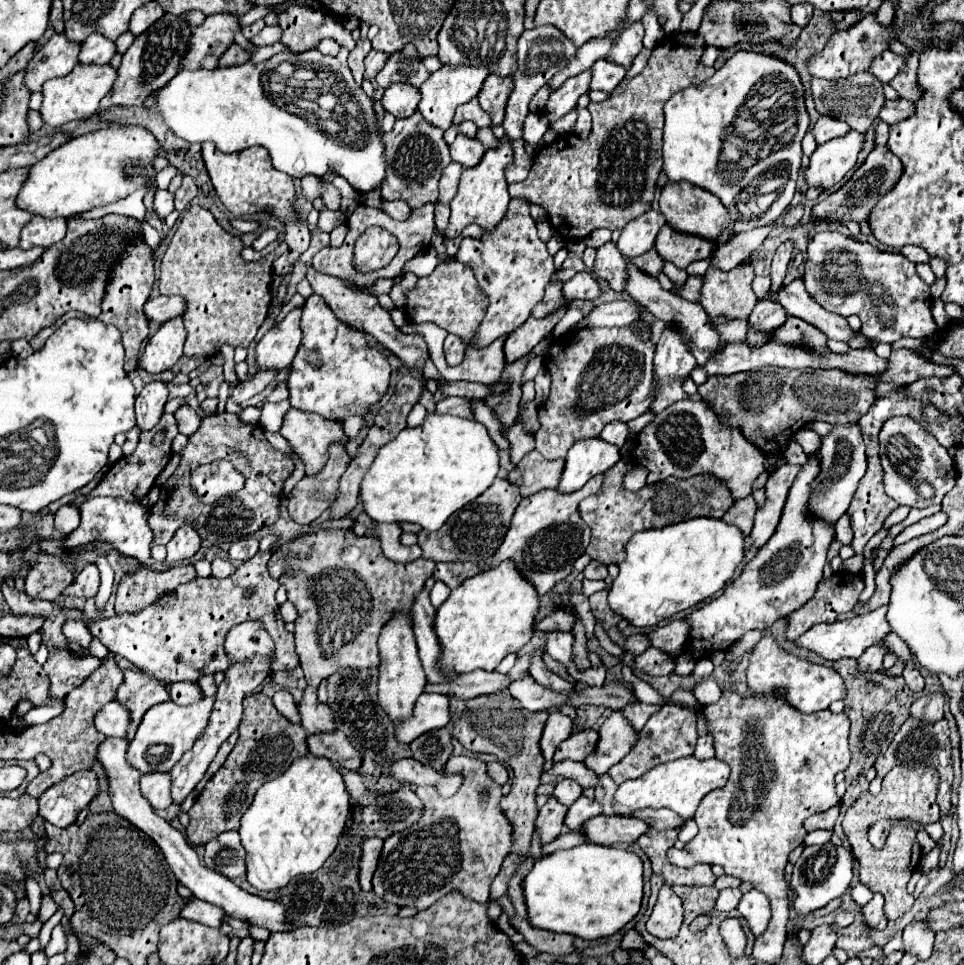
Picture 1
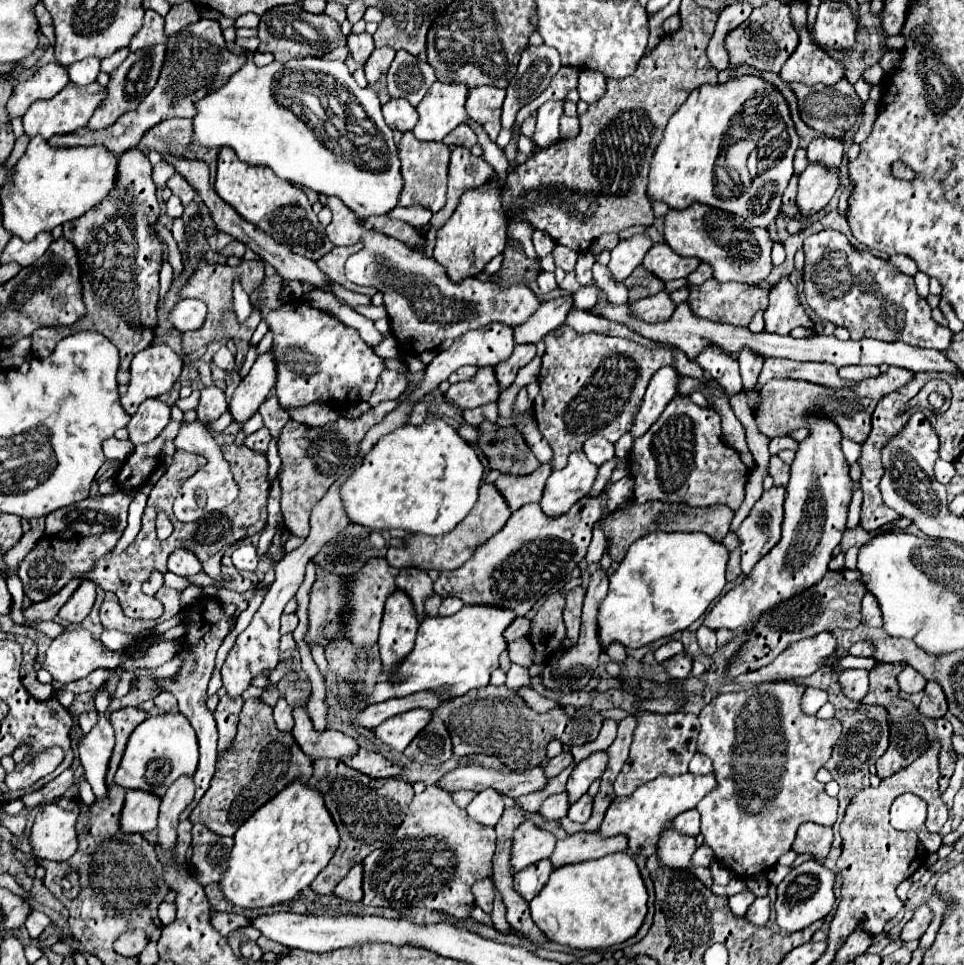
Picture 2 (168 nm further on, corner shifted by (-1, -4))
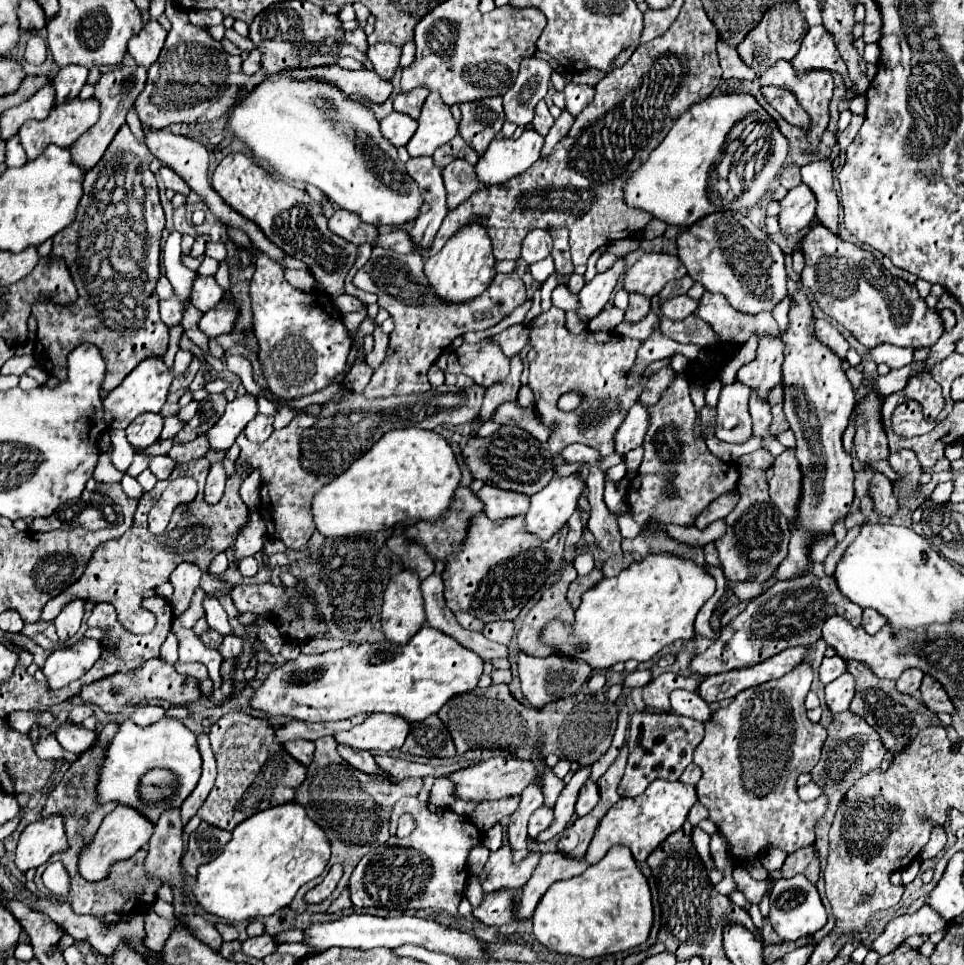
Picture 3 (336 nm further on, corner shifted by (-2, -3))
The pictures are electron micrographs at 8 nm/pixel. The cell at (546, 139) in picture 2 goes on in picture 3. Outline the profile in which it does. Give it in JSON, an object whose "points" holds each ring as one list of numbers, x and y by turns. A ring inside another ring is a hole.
{"points":[[526,129,520,139,494,139,476,163,478,179,484,185,506,183,526,171,538,157,544,137,536,129]]}

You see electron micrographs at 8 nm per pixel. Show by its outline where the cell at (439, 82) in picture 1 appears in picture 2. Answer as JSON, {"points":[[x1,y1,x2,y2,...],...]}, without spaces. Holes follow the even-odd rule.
{"points":[[435,82,423,102,417,106,419,122,413,134,421,142,441,142,451,130,467,120,465,100,469,88,465,84]]}

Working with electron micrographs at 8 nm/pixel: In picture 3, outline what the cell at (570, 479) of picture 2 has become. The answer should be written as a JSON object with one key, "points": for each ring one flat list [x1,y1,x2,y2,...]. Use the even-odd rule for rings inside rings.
{"points":[[580,473,554,477,542,491,532,495,526,513,526,529,540,539,550,539,574,513,582,489,584,481]]}

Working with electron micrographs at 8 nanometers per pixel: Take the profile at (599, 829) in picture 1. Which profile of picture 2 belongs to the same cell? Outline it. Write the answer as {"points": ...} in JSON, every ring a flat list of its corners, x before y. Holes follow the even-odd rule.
{"points":[[579,832,575,836,567,836,563,840,557,840,557,846,555,846,553,854,549,856,549,862,555,870,555,868,567,866,567,864,597,860,597,858,603,858,613,852,623,852,625,848,627,848,625,836,601,838,599,832,593,832,593,834]]}

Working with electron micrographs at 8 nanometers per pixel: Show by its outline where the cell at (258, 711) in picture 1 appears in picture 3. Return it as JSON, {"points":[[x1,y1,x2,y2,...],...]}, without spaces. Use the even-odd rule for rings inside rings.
{"points":[[232,711,220,717,208,735,218,761,218,777,208,799,196,813,202,821,224,831,234,831,238,823,254,813,294,799,296,789,306,777,306,767,286,753,270,721,246,715,244,711]]}

